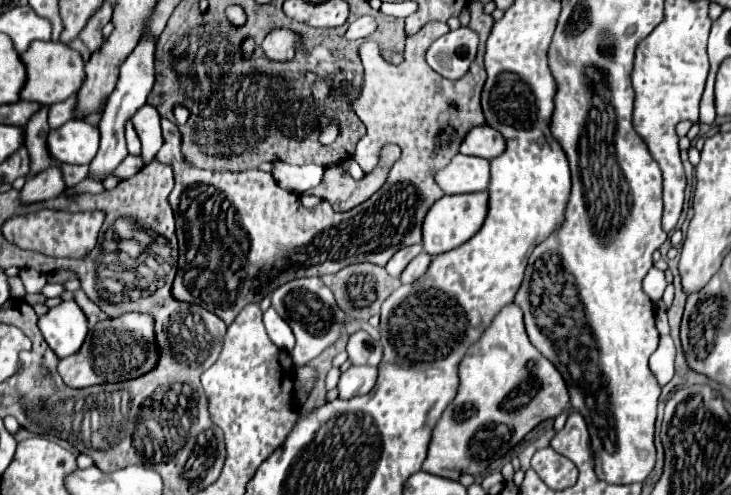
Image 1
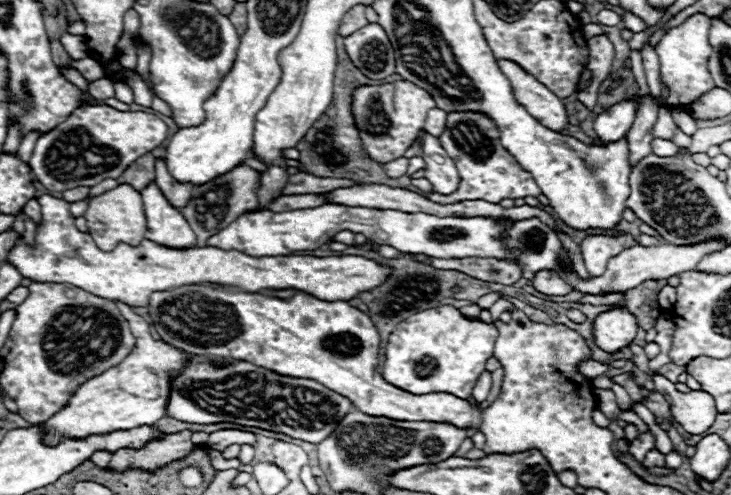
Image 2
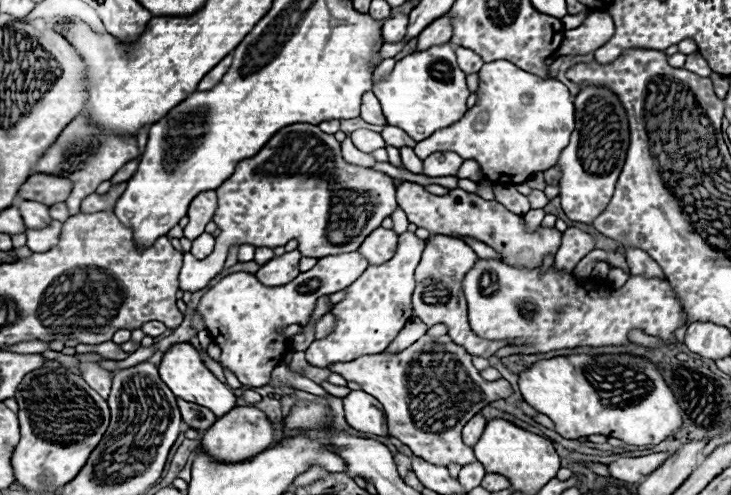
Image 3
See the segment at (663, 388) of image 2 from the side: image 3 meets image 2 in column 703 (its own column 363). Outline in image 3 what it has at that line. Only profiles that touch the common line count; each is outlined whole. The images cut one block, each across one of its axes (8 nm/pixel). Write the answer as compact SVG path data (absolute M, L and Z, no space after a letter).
M352 390L344 398L346 421L352 428L364 434L386 436L386 416L380 410L380 402L362 390Z

